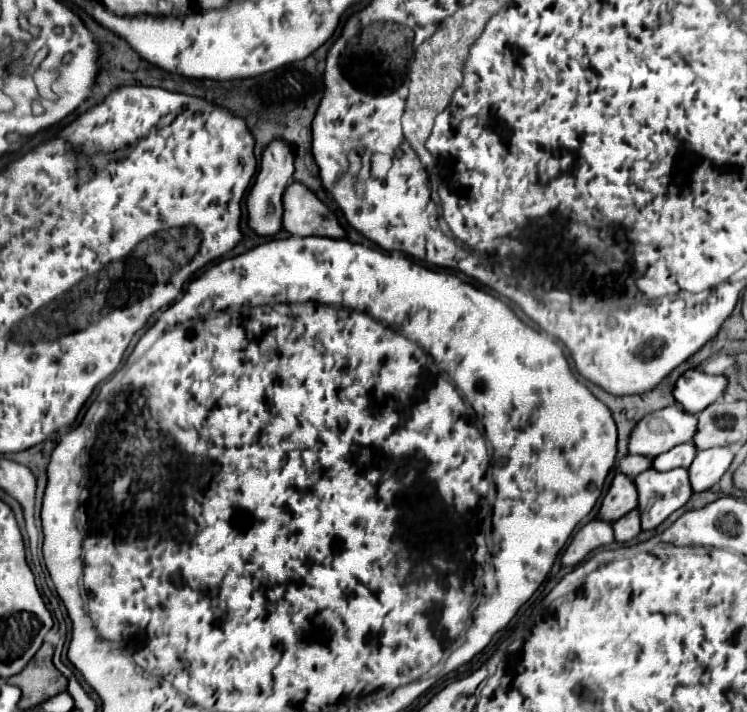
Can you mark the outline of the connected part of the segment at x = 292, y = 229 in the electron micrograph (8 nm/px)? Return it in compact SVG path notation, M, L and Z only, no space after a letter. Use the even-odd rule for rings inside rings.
M292 180L284 190L282 226L294 236L344 238L336 214L296 180Z

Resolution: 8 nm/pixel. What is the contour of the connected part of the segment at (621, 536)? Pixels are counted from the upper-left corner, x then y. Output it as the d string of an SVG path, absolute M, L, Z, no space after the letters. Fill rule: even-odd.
M632 510L614 522L616 542L630 542L640 534L640 510Z

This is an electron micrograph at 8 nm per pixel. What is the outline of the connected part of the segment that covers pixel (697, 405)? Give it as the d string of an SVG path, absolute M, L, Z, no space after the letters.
M698 368L686 370L674 388L674 398L684 406L688 414L698 414L712 402L724 396L728 386L726 376L712 376Z

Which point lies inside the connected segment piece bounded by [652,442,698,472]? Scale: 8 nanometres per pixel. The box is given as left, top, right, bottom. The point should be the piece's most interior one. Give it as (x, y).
(681, 456)

